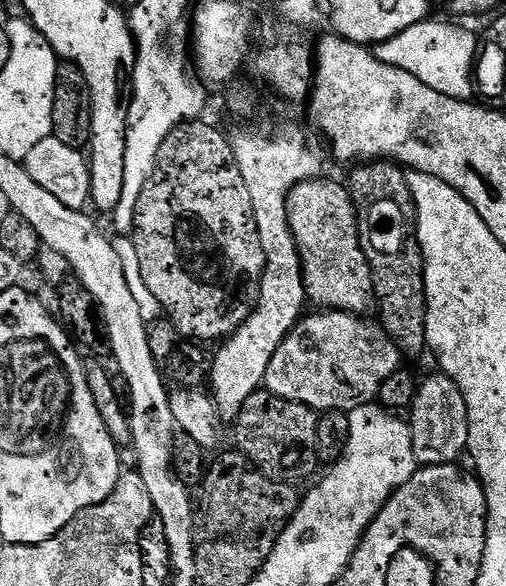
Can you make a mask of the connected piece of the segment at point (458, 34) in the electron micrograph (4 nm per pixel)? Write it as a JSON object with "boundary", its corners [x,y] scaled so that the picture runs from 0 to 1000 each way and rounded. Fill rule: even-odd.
{"boundary":[[[842,36],[812,43],[796,56],[773,63],[761,73],[743,75],[741,92],[749,104],[804,118],[836,145],[852,145],[883,166],[933,171],[939,162],[939,102],[947,94],[947,67],[919,46],[895,39]]]}

